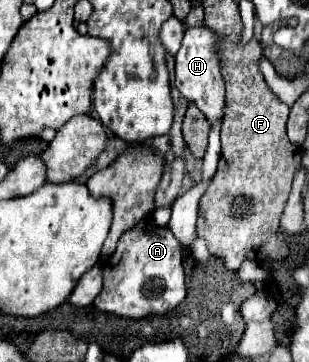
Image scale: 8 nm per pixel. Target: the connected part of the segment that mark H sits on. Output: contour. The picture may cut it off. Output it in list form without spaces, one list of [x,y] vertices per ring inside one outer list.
[[[202,26],[202,28],[186,28],[184,42],[176,54],[176,88],[184,98],[194,102],[204,116],[214,122],[222,118],[224,110],[224,84],[222,74],[218,68],[218,34],[214,30]]]

